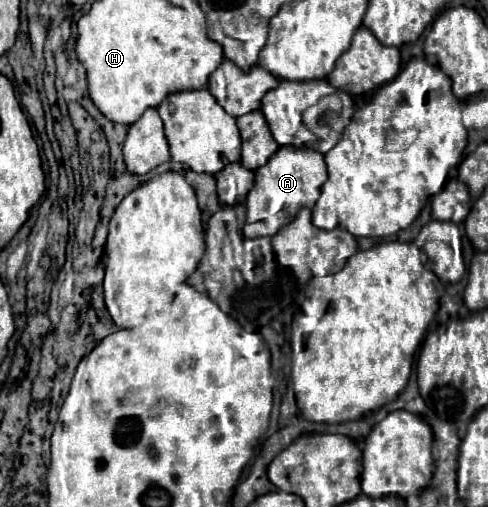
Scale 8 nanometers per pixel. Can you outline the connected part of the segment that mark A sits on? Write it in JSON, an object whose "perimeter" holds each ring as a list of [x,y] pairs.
{"perimeter":[[[283,146],[269,158],[269,164],[261,166],[255,172],[255,186],[249,190],[245,202],[247,210],[247,224],[243,226],[245,238],[273,236],[289,221],[287,212],[295,214],[301,208],[313,208],[313,202],[317,202],[321,194],[321,186],[328,178],[324,155],[309,148]]]}

